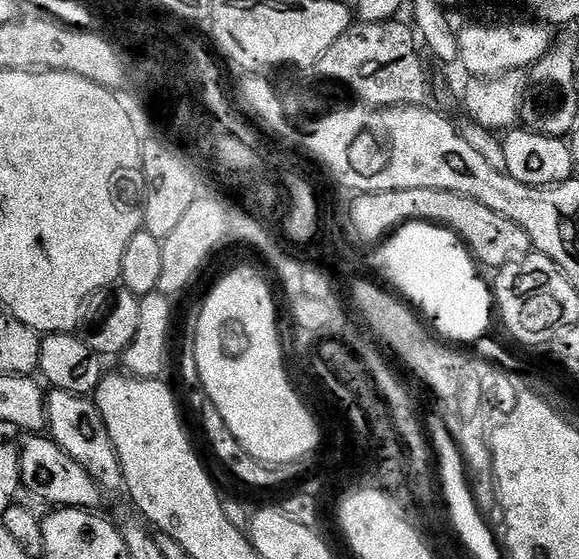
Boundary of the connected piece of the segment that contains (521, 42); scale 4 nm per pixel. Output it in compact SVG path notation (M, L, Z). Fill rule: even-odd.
M536 21L528 23L500 23L497 27L487 27L484 23L476 23L473 27L468 27L465 31L459 32L460 40L460 59L466 63L466 67L473 77L481 80L493 80L499 76L508 74L509 71L523 71L531 68L532 64L537 63L547 51L554 46L554 35L551 35L547 26L541 25Z

